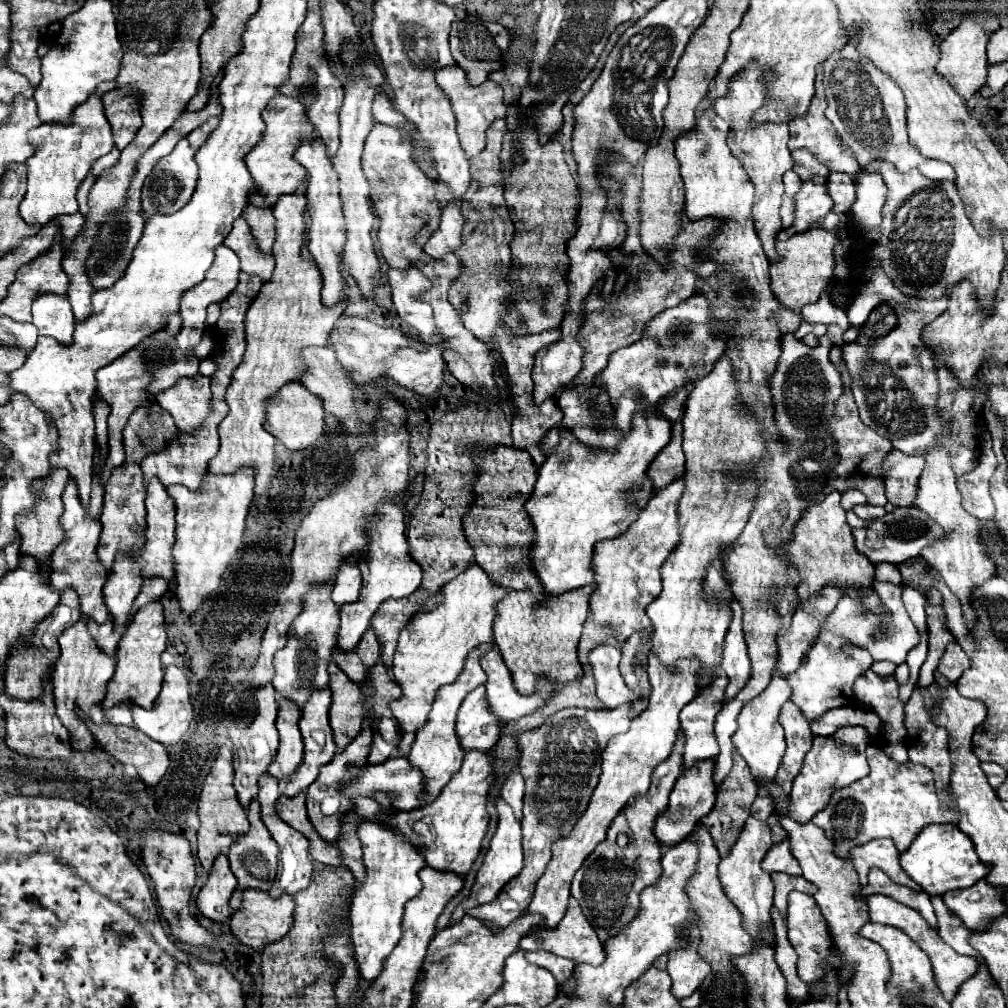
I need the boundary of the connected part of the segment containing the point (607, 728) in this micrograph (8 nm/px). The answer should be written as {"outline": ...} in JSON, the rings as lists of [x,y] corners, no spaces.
{"outline":[[[618,708],[616,714],[584,714],[588,718],[588,724],[596,734],[620,734],[630,728],[630,718],[628,718],[628,708]]]}

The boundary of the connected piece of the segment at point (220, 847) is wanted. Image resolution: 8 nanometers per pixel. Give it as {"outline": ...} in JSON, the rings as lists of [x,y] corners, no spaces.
{"outline":[[[222,746],[216,754],[216,760],[212,764],[210,774],[206,776],[200,792],[200,804],[198,804],[198,816],[200,816],[200,830],[198,830],[198,858],[204,866],[204,870],[212,868],[212,862],[218,854],[226,852],[234,838],[238,834],[248,830],[248,818],[246,810],[240,806],[236,790],[232,786],[232,752],[228,746]]]}

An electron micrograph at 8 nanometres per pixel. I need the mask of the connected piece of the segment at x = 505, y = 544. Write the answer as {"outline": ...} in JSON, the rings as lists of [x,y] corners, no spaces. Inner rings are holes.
{"outline":[[[496,448],[490,452],[476,452],[472,460],[480,476],[474,488],[476,502],[464,518],[464,532],[474,548],[476,562],[486,570],[492,584],[508,590],[508,598],[496,604],[494,642],[520,692],[532,694],[540,674],[548,676],[558,686],[564,686],[582,676],[578,640],[588,616],[588,598],[596,586],[582,586],[576,594],[562,594],[560,598],[544,596],[544,586],[536,580],[538,576],[528,562],[534,526],[524,504],[532,496],[538,470],[530,454],[516,448]],[[504,498],[510,500],[510,504],[498,504],[498,500]]]}

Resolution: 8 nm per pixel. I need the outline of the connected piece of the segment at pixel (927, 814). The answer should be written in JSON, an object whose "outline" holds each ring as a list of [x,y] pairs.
{"outline":[[[868,746],[868,764],[870,774],[866,778],[856,780],[844,790],[836,790],[830,806],[812,818],[812,822],[824,830],[826,838],[834,842],[834,850],[840,858],[848,860],[854,846],[874,838],[890,838],[896,848],[904,852],[926,824],[958,824],[958,812],[940,808],[934,778],[926,766],[894,762],[876,746]]]}

